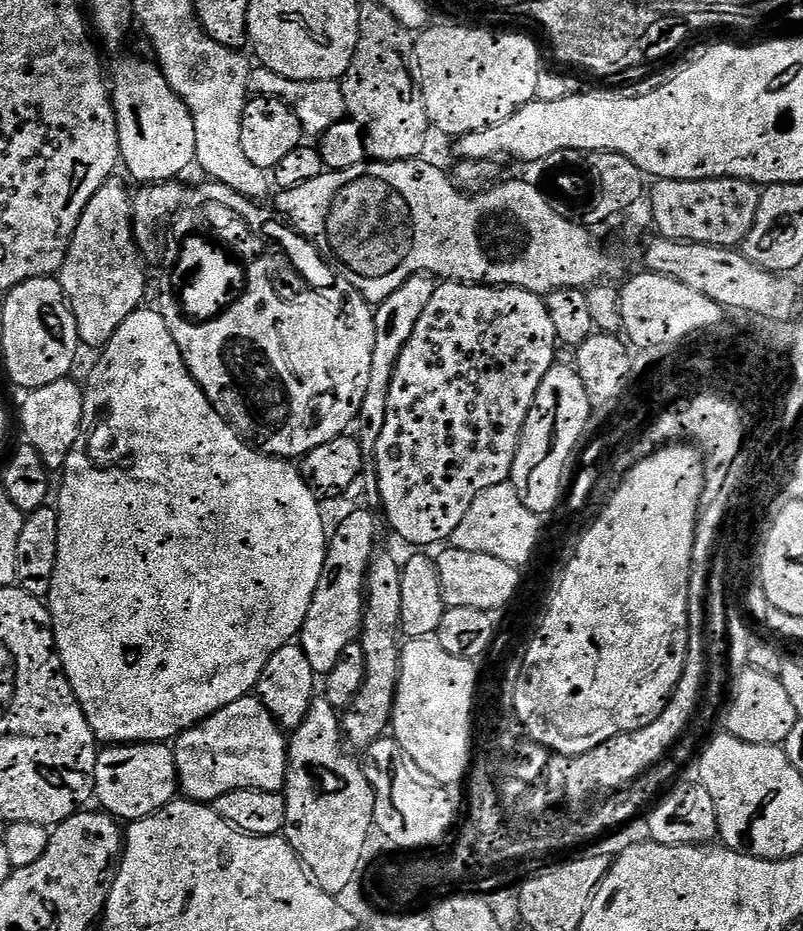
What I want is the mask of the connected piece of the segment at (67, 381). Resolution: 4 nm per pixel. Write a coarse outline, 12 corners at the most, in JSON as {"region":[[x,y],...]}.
{"region":[[75,379],[33,388],[23,439],[50,470],[78,442],[84,390]]}

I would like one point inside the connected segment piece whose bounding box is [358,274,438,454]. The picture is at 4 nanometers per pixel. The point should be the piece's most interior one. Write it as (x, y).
(394, 318)

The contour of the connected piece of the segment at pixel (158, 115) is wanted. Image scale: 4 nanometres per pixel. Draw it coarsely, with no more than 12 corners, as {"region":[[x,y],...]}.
{"region":[[151,59],[110,68],[123,167],[141,185],[196,164],[194,118]]}

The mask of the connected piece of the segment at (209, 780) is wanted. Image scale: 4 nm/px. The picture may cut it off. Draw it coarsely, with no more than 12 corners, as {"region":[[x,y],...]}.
{"region":[[255,694],[174,741],[179,791],[280,792],[285,729]]}

